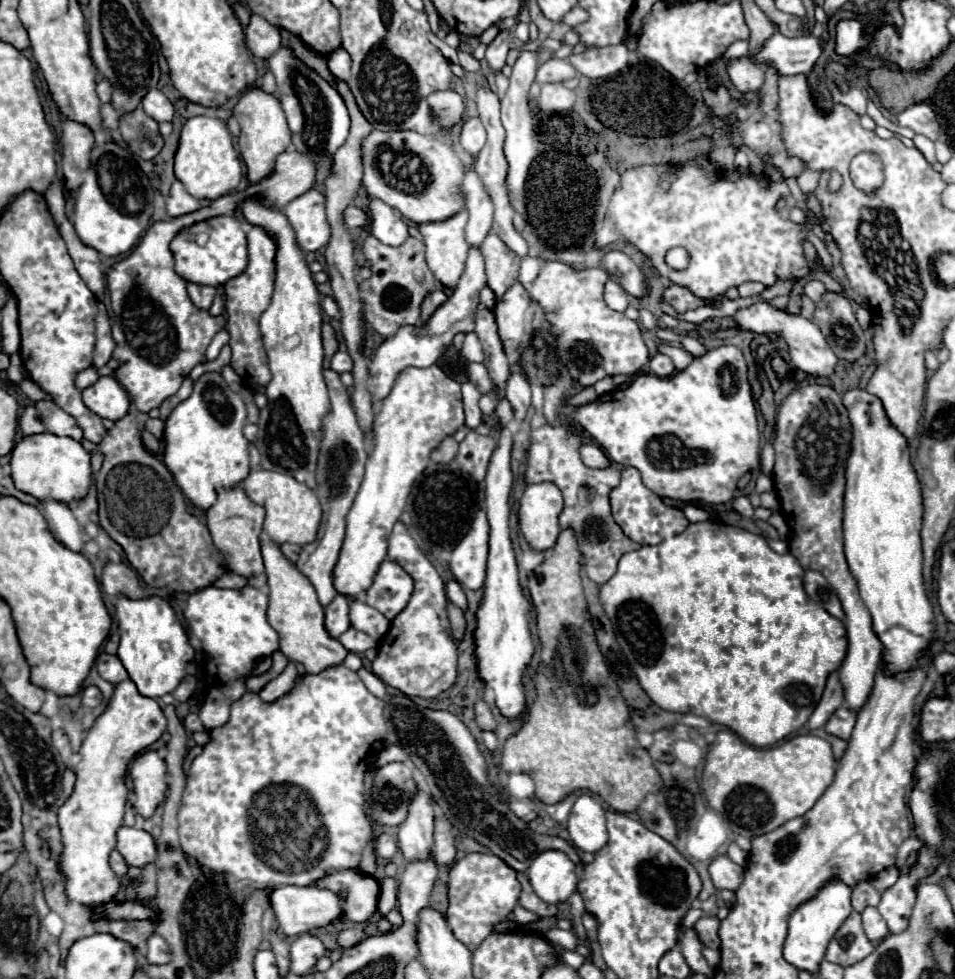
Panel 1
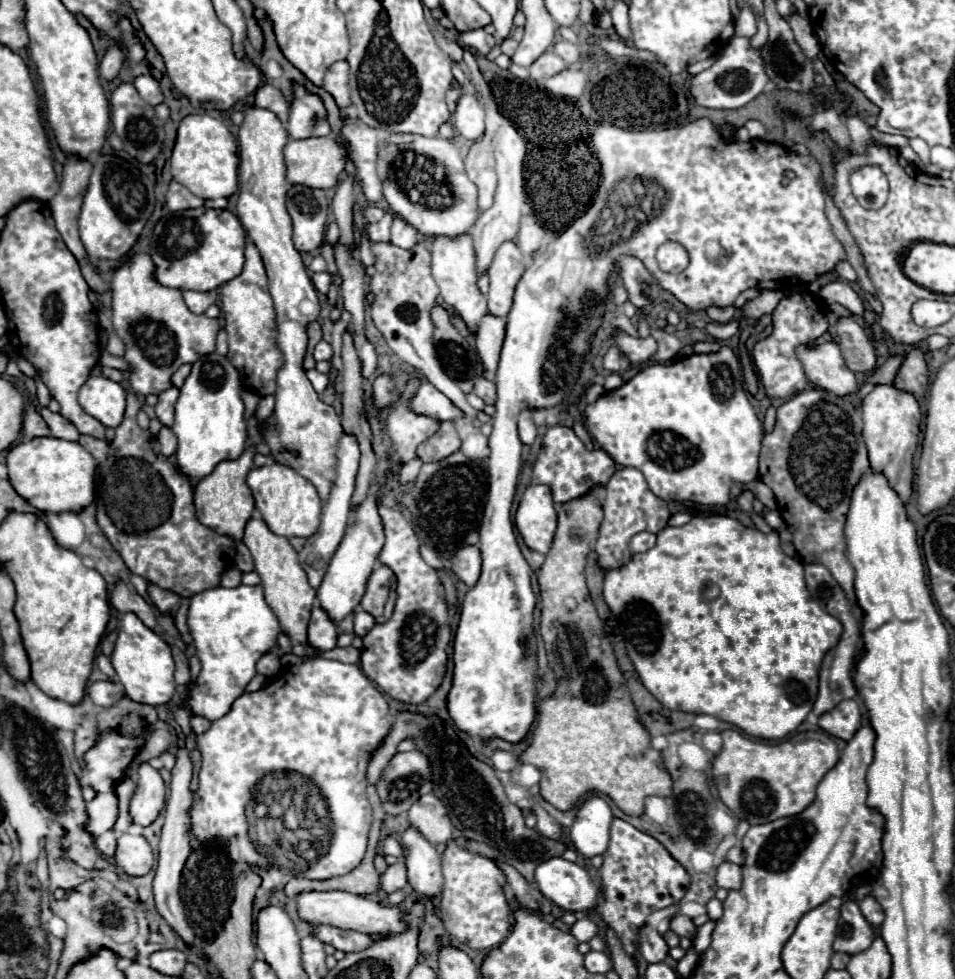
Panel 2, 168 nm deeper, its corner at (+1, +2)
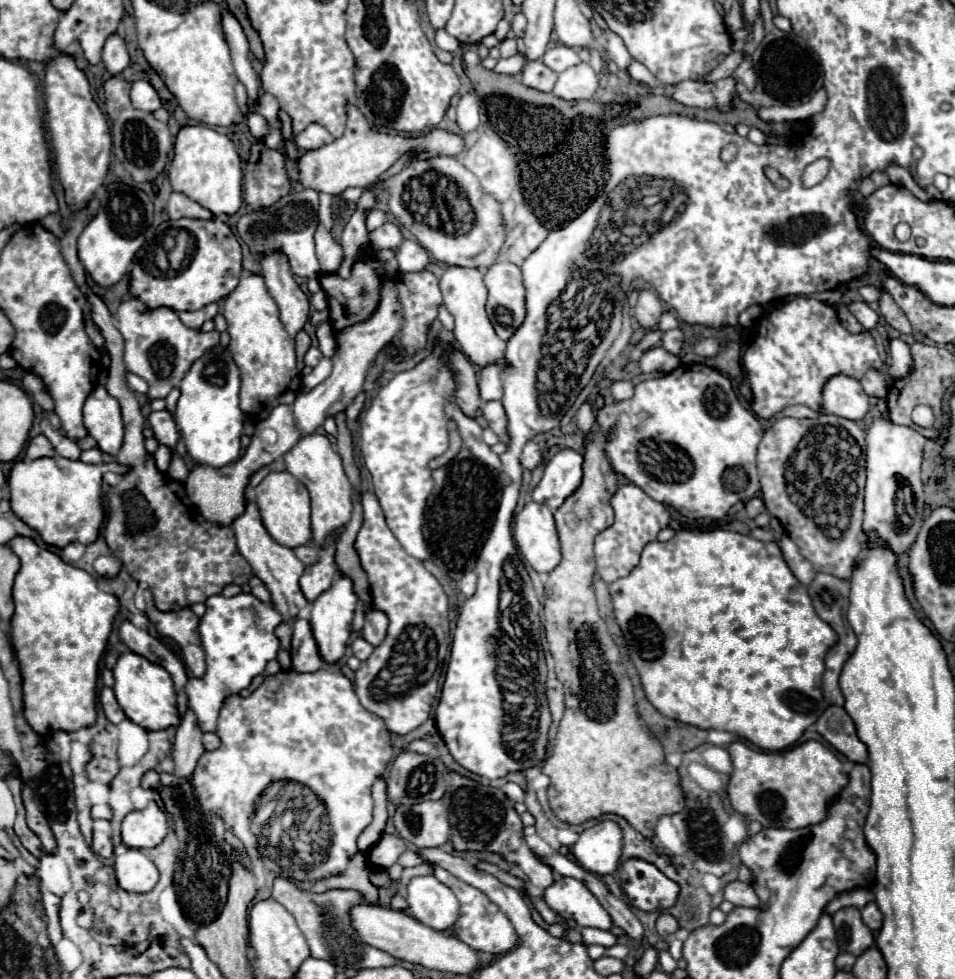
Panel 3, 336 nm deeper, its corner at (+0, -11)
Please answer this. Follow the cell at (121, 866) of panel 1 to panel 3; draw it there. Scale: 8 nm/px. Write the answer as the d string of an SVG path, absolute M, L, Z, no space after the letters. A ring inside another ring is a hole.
M97 829L93 831L93 843L91 843L91 847L101 857L107 857L107 859L113 857L113 843L111 843L109 833L105 833L105 831L97 831Z

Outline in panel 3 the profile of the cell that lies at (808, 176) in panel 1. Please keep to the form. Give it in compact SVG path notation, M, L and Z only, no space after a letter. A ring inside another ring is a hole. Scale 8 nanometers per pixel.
M891 165L891 167L885 169L885 173L889 175L889 179L891 179L895 185L909 189L917 199L929 201L929 195L925 193L925 189L921 189L921 187L913 181L913 177L911 177L911 173L909 173L907 169L903 169L903 167L899 167L899 165Z

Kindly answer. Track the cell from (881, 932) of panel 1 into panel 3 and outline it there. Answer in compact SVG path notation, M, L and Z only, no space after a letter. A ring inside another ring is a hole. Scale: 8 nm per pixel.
M873 901L861 909L861 917L863 917L863 923L873 931L881 929L881 925L883 925L883 915L881 915L877 903L873 903Z

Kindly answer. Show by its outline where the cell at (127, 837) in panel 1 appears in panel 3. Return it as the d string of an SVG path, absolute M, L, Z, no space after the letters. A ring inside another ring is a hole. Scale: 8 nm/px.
M127 849L123 855L115 857L113 869L119 887L129 893L147 893L159 881L155 863L149 861L139 849Z

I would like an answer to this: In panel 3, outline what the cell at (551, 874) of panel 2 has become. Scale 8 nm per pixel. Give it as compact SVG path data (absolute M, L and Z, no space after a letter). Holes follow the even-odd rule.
M561 877L545 891L547 905L563 919L573 919L579 927L613 927L611 915L601 907L595 895L577 879Z

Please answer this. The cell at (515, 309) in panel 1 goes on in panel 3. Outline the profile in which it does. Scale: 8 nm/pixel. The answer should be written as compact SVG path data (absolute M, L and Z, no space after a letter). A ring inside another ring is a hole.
M489 365L479 371L479 393L483 401L501 401L503 385L499 365Z

